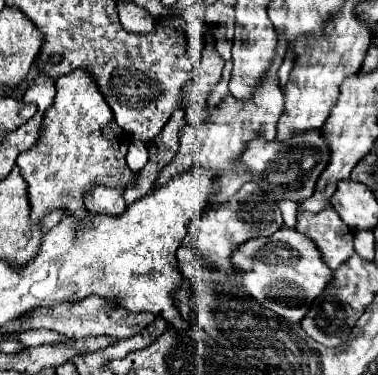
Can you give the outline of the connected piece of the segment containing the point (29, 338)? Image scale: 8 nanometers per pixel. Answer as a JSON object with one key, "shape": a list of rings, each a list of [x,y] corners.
{"shape":[[[37,329],[37,331],[25,331],[19,333],[19,341],[27,347],[27,345],[41,345],[41,343],[57,343],[61,339],[61,335],[53,333],[53,331],[45,331],[45,329]]]}

